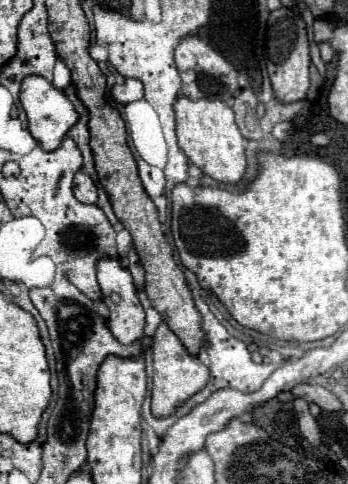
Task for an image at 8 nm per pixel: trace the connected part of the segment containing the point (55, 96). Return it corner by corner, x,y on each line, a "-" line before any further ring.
26,76
26,80
22,80
20,104
22,104
26,118
28,118
28,132
42,144
44,150
56,150
60,146
62,138
66,136
68,128
78,120
78,114
74,112
66,94
62,90
54,88
42,76

